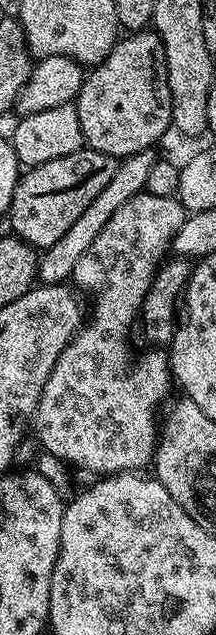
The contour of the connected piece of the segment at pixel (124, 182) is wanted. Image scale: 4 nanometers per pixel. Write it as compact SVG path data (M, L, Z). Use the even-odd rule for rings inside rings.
M149 149L119 161L108 188L104 188L104 192L100 192L100 196L96 196L96 200L92 200L92 204L88 204L88 208L84 208L84 213L76 219L76 224L72 224L72 228L68 228L68 232L64 232L64 236L60 236L60 240L56 240L56 244L45 247L41 251L37 277L37 281L41 285L61 286L73 279L74 269L77 262L80 261L80 256L84 256L84 252L88 252L88 248L92 248L96 236L100 236L100 231L104 229L104 224L108 224L108 220L112 220L112 215L124 204L128 204L128 200L132 200L132 196L145 191L148 172L155 160L155 151Z

